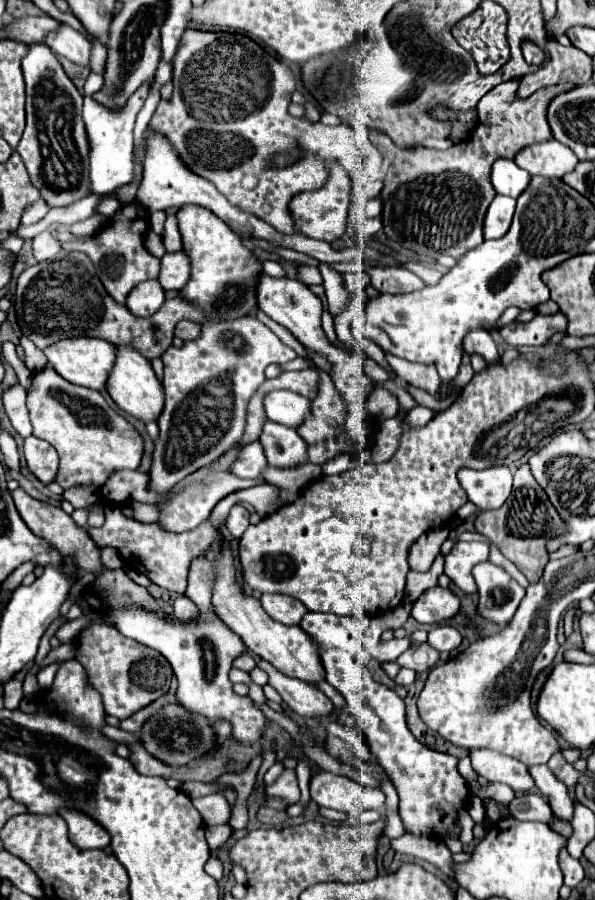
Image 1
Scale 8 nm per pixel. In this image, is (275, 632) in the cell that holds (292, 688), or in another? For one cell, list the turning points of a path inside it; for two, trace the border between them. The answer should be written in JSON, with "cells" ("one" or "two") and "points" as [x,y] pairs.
{"cells":"two","points":[[257,658],[268,661],[277,671],[281,671],[281,673],[289,677],[296,677],[297,679],[315,684]]}

